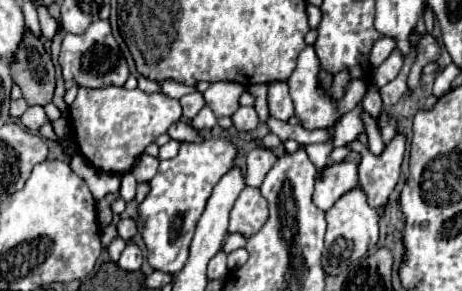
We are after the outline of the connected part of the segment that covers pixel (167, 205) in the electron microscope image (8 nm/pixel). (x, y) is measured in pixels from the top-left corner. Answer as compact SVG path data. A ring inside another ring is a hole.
M206 139L202 143L182 143L174 159L160 161L158 173L148 181L150 193L138 205L138 215L144 219L142 239L148 251L148 263L152 269L166 273L180 273L188 259L188 247L196 229L196 223L206 207L206 201L224 173L234 167L238 147L224 139Z

